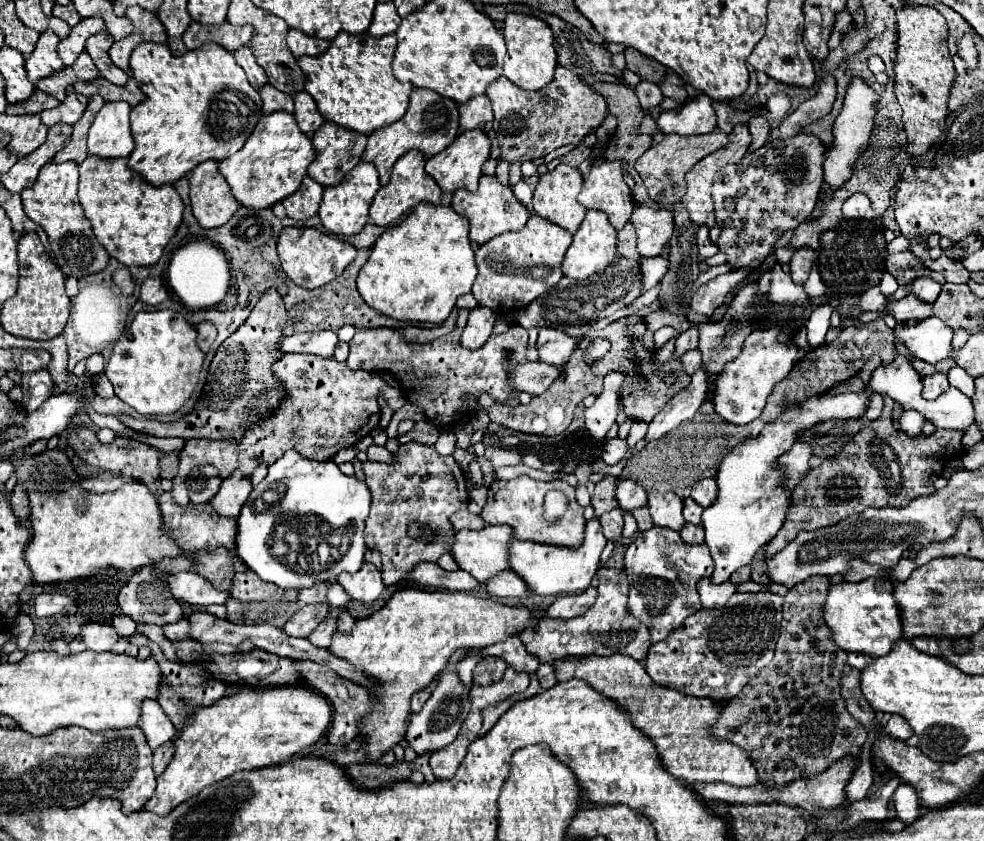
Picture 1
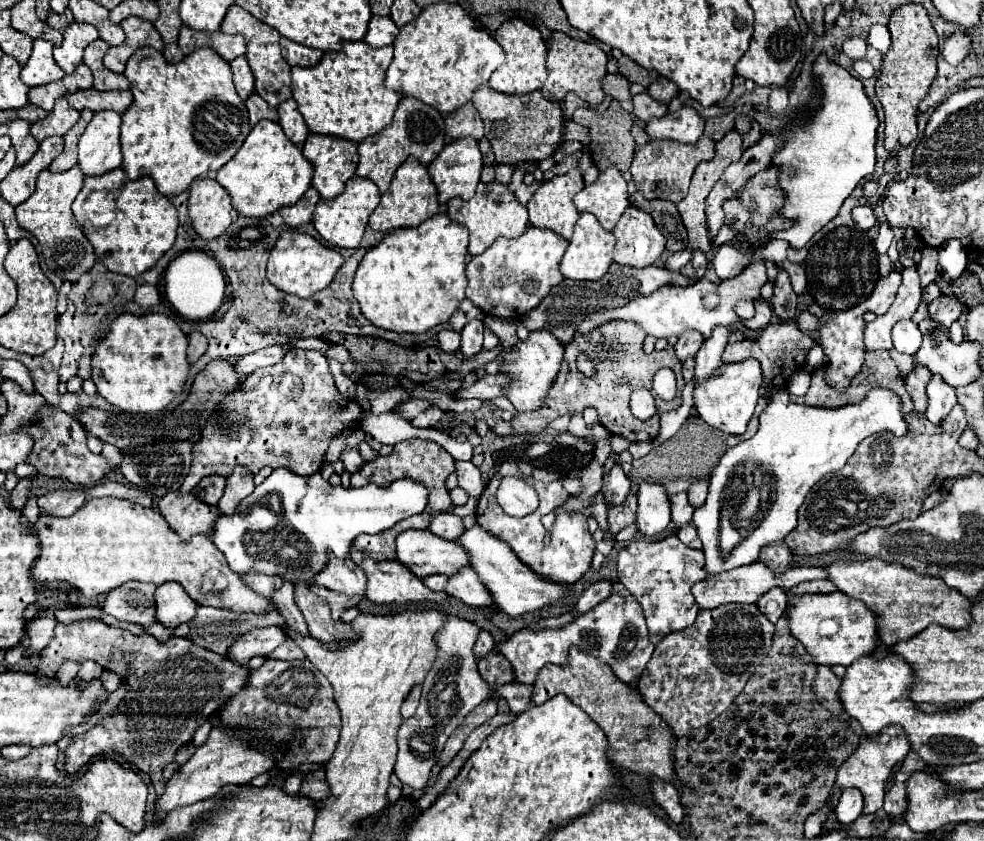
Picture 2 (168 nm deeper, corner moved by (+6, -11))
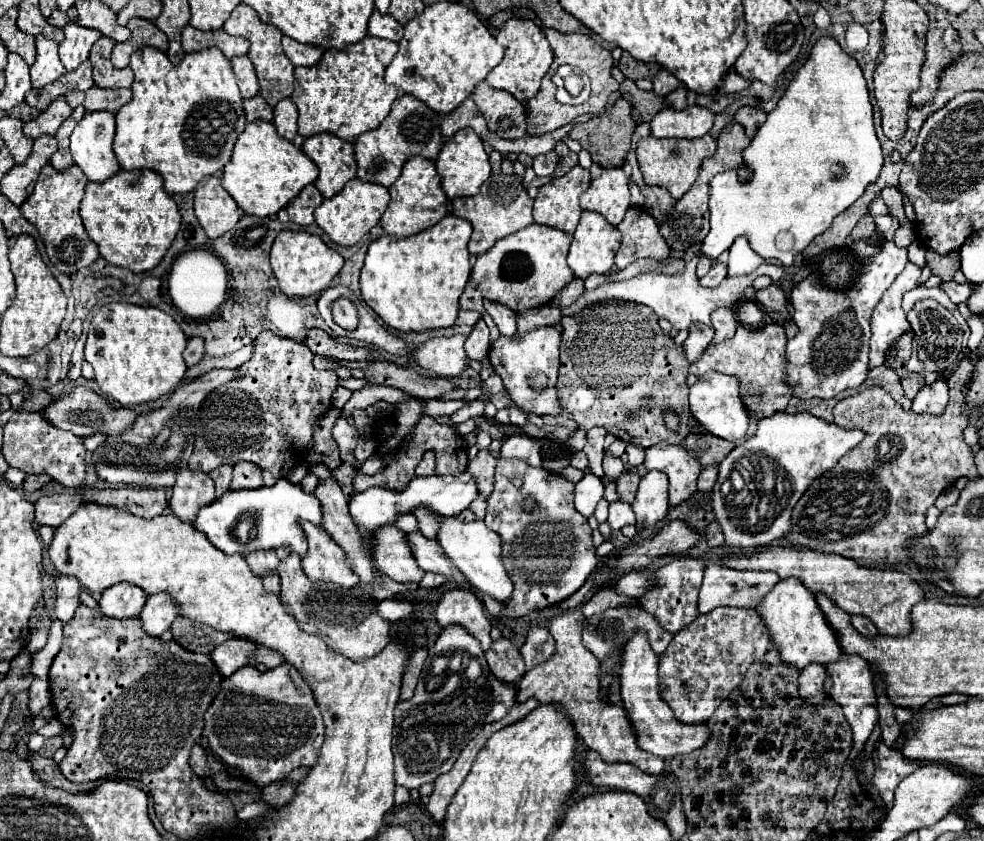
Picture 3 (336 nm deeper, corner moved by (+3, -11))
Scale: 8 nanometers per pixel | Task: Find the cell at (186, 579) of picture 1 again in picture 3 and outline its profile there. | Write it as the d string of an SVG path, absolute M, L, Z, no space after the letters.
M156 593L148 597L142 613L138 615L138 621L146 633L150 633L152 637L160 637L176 617L178 617L178 607L170 599L170 595Z

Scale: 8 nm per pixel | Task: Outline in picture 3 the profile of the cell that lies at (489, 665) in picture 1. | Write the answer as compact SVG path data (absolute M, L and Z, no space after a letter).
M504 637L492 643L492 649L486 651L486 661L490 671L500 681L506 681L506 683L518 683L520 677L526 673L520 649L512 641L506 641Z

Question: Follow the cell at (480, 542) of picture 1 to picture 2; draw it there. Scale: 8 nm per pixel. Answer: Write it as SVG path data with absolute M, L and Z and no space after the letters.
M407 529L397 535L397 561L407 565L417 577L433 573L447 575L457 573L463 567L471 567L467 551L455 541L435 537L429 529Z

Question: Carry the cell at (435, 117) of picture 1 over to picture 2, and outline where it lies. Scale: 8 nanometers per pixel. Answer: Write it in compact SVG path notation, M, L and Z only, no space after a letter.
M403 97L399 101L399 107L395 111L395 117L389 127L385 127L381 133L367 137L359 143L359 165L357 175L371 179L381 193L385 193L391 185L391 179L397 171L397 167L407 157L417 157L423 165L429 165L445 147L445 121L439 111L425 105L423 101L415 97Z

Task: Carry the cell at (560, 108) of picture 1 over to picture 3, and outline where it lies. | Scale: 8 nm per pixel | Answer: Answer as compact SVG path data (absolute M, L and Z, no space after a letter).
M486 81L478 83L472 93L480 113L484 115L492 133L502 139L526 137L526 107L506 91L490 87Z

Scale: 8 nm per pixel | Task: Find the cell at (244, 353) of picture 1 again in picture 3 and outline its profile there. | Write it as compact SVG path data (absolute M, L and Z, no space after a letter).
M74 387L66 395L60 395L56 401L52 401L48 407L44 407L44 417L46 417L46 421L52 421L52 425L58 429L66 429L78 437L86 437L86 435L94 435L98 431L104 435L122 433L128 425L132 425L136 413L132 409L114 407L114 405L106 403L104 397L100 397L98 393L94 393L88 387Z

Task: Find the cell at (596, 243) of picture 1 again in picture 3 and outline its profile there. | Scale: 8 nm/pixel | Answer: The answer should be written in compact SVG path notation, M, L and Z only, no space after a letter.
M582 211L580 223L568 253L568 265L576 277L590 273L608 273L614 267L614 255L620 247L620 231L594 211Z

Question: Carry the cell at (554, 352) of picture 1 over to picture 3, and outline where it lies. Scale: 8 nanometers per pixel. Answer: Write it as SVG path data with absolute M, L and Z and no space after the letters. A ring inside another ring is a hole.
M538 327L534 331L528 331L520 339L510 339L510 337L500 335L490 345L488 357L494 367L494 373L500 375L512 401L526 413L558 415L562 411L558 395L556 395L556 377L558 377L558 365L560 365L558 347L560 347L560 331L556 327ZM532 371L544 371L548 375L550 383L544 391L534 391L528 387L528 373L532 373Z

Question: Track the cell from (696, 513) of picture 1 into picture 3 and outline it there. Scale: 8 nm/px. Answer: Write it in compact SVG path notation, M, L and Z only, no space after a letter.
M658 443L646 449L646 469L656 469L668 475L668 499L678 505L696 493L696 479L702 471L698 457L684 445Z

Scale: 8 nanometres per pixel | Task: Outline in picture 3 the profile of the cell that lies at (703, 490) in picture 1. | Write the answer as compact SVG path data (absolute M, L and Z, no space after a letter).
M714 465L704 467L700 477L698 477L698 491L700 493L708 493L714 487L716 479L718 479L718 467L714 467Z

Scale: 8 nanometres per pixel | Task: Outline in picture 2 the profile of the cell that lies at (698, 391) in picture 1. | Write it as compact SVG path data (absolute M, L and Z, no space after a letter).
M725 327L713 329L713 335L705 339L699 353L695 355L693 385L699 385L699 381L705 381L707 377L711 377L711 373L715 373L715 369L719 369L719 365L723 363L721 355L727 345L727 339L729 339L729 331Z

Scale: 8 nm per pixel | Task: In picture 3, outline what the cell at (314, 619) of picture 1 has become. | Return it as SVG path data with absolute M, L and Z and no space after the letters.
M228 639L210 651L210 659L214 665L218 665L222 677L230 677L236 669L248 663L248 657L254 649L256 645L246 639Z

